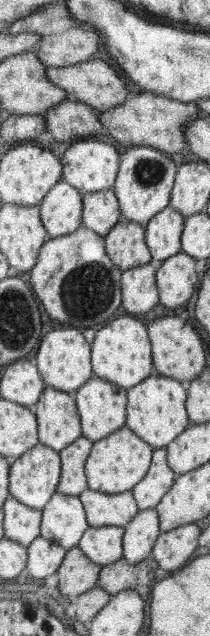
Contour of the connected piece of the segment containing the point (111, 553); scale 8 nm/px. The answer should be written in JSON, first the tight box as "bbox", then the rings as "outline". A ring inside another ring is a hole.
{"bbox":[80,527,125,565],"outline":[[[89,527],[80,539],[81,551],[93,563],[109,565],[124,557],[123,539],[125,527]]]}

